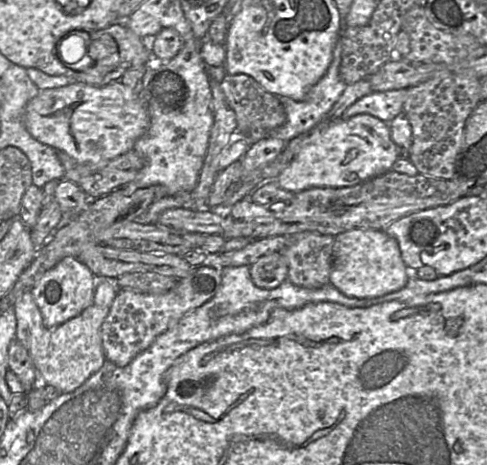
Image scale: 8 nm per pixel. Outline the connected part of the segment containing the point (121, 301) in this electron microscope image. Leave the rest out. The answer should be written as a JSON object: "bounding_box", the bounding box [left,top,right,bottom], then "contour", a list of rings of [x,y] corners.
{"bounding_box":[101,262,221,367],"contour":[[[212,262],[194,267],[186,277],[178,280],[174,288],[165,293],[149,294],[134,289],[119,289],[101,326],[106,360],[121,367],[128,365],[185,314],[210,300],[217,292],[221,280],[219,266]]]}

